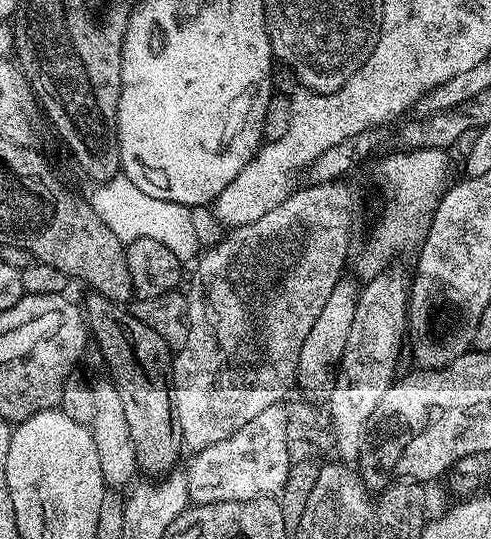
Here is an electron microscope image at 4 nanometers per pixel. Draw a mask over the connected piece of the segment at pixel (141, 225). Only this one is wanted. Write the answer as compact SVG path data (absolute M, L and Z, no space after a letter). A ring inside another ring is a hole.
M122 172L108 182L98 183L94 189L95 191L89 195L93 212L120 242L126 244L142 238L158 240L159 243L165 244L165 248L169 248L169 252L173 252L173 256L177 256L183 264L187 264L187 261L190 263L200 253L201 245L196 230L193 229L190 215L192 207L173 204L169 200L157 200L157 196L149 196L146 192L141 192L141 188L137 188L137 184L133 184L133 180L129 180Z

